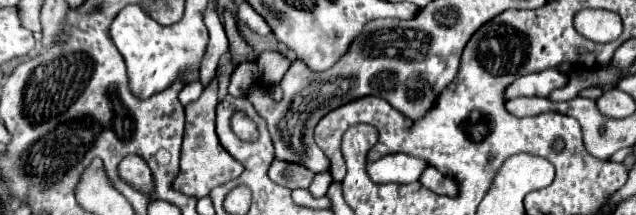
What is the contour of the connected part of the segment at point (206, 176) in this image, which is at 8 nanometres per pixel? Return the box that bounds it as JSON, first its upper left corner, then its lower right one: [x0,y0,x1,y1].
[174,78,242,198]

